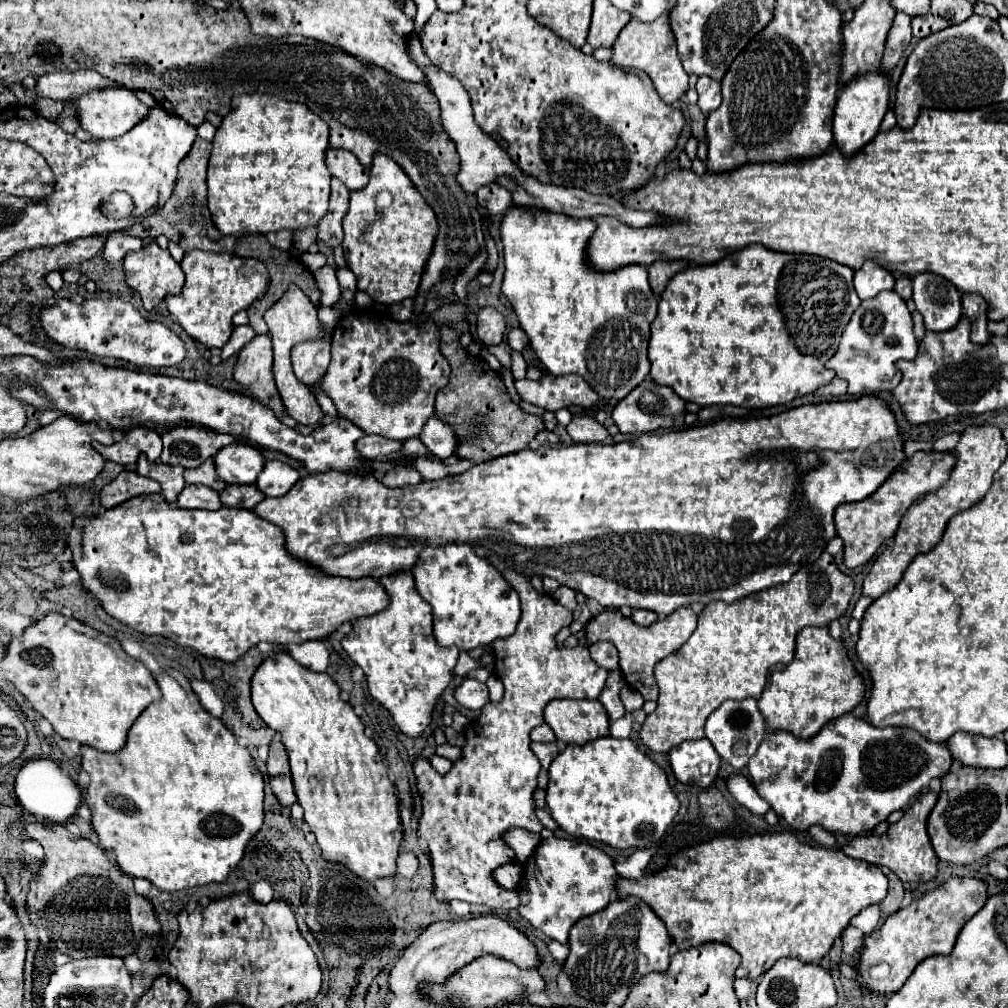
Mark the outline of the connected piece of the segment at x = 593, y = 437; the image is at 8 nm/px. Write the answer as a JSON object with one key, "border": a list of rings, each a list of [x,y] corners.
{"border":[[[587,414],[573,416],[573,420],[567,426],[567,432],[573,438],[573,442],[603,442],[609,436],[607,428]]]}

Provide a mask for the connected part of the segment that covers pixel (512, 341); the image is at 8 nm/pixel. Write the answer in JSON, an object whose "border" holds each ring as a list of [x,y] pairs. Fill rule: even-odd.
{"border":[[[513,328],[513,330],[509,332],[509,336],[507,336],[507,342],[509,342],[509,346],[511,346],[513,350],[523,352],[523,350],[527,348],[527,334],[525,334],[521,328]]]}

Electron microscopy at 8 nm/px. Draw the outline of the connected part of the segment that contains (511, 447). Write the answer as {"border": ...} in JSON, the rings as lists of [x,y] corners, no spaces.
{"border":[[[449,326],[441,328],[441,354],[451,364],[451,380],[437,394],[435,416],[457,430],[461,438],[457,456],[475,462],[485,462],[503,454],[519,452],[529,446],[529,442],[535,438],[537,432],[545,430],[543,418],[523,412],[507,396],[503,378],[487,362],[471,358],[467,350],[461,348],[457,332],[451,330]]]}

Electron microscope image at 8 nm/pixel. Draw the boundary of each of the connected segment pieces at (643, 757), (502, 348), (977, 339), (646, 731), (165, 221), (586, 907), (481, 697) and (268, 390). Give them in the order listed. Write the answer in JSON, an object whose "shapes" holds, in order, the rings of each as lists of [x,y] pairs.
{"shapes":[[[[597,738],[585,746],[569,744],[549,768],[549,792],[547,808],[553,820],[571,836],[581,836],[587,840],[597,840],[613,848],[649,848],[661,840],[671,820],[679,810],[679,800],[669,786],[667,774],[629,738]]],[[[497,344],[497,346],[485,346],[487,348],[487,352],[491,352],[499,362],[501,362],[501,366],[505,366],[505,368],[509,368],[509,362],[511,362],[511,358],[509,358],[509,354],[511,354],[511,348],[507,346],[507,344]]],[[[971,320],[971,340],[975,344],[987,344],[989,342],[989,330],[987,324],[981,320]]],[[[823,552],[819,560],[801,568],[789,584],[773,586],[765,592],[757,592],[753,596],[743,598],[741,602],[725,604],[725,602],[711,602],[699,614],[697,630],[691,638],[673,654],[663,658],[655,666],[655,680],[659,686],[659,700],[655,712],[651,712],[641,728],[641,740],[651,752],[669,752],[677,744],[685,740],[699,740],[703,738],[703,724],[707,716],[717,710],[725,700],[743,700],[743,698],[759,698],[765,684],[767,674],[773,664],[787,664],[795,658],[795,636],[807,626],[829,626],[835,618],[841,618],[849,606],[853,596],[853,580],[843,574],[833,556]]],[[[197,138],[193,142],[193,148],[189,150],[189,156],[181,160],[179,164],[179,176],[177,176],[177,188],[173,190],[173,196],[153,212],[153,216],[147,216],[145,220],[133,224],[133,228],[125,228],[123,234],[135,236],[135,238],[157,238],[159,234],[165,234],[169,240],[177,242],[185,252],[201,248],[209,252],[233,252],[237,244],[237,236],[221,234],[213,220],[207,206],[207,162],[211,154],[211,142],[205,142],[203,138]]],[[[551,836],[541,840],[523,868],[523,878],[517,886],[521,898],[517,910],[531,926],[565,944],[571,926],[579,918],[591,916],[615,900],[617,880],[619,874],[613,866],[613,860],[603,850],[589,846],[587,842]]],[[[467,678],[459,688],[455,688],[455,700],[467,710],[481,710],[489,702],[489,692],[483,682]]],[[[255,336],[247,346],[241,348],[233,378],[241,386],[249,388],[257,402],[271,408],[283,424],[295,428],[297,422],[285,412],[279,392],[275,388],[271,364],[273,364],[271,338],[269,336]]]]}

